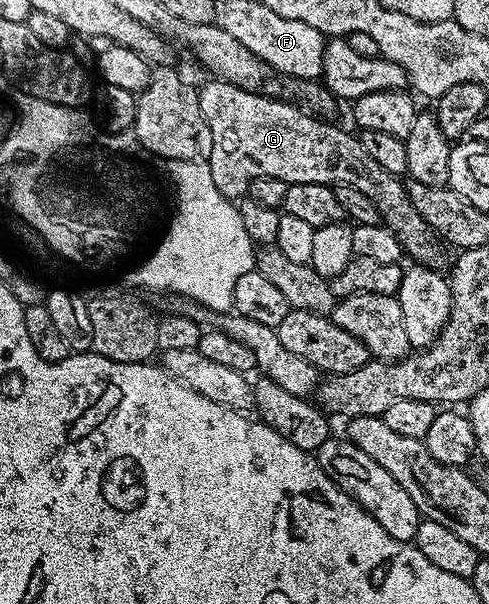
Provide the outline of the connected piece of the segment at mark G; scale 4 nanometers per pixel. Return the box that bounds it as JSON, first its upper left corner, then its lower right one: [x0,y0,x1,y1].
[199,80,445,268]

